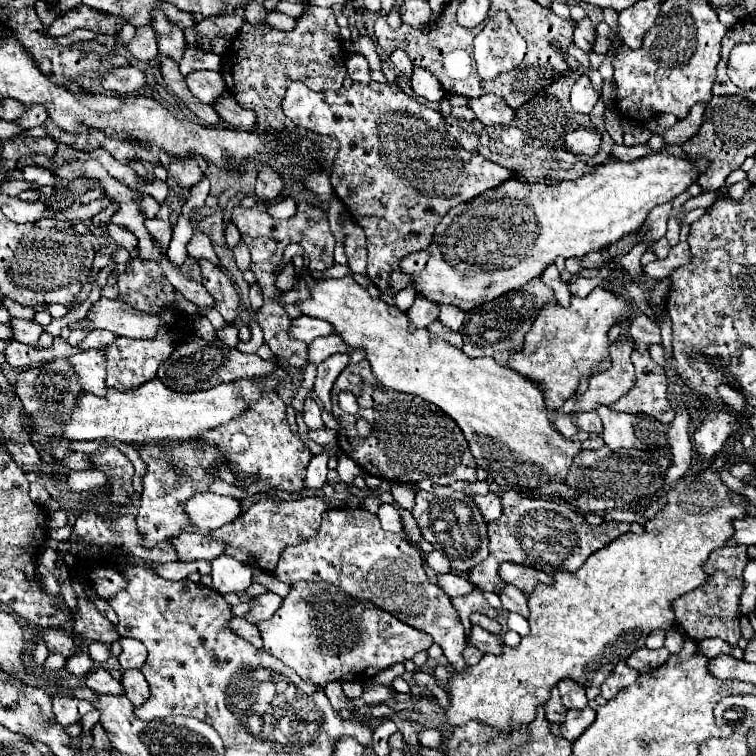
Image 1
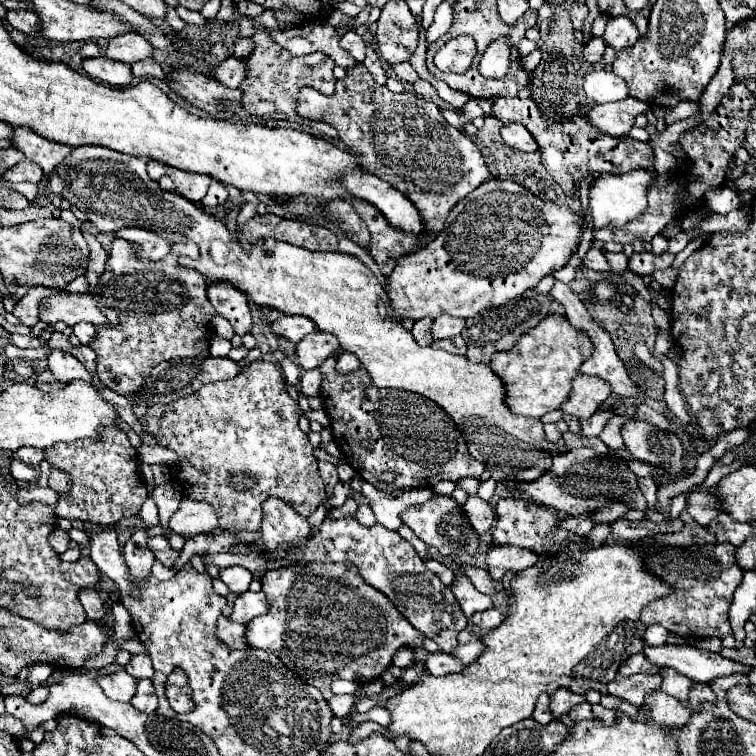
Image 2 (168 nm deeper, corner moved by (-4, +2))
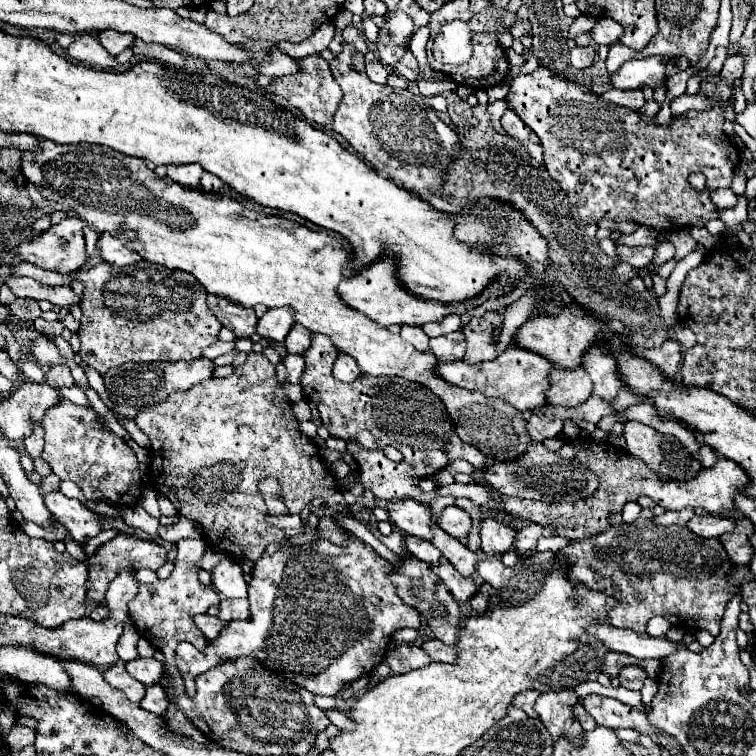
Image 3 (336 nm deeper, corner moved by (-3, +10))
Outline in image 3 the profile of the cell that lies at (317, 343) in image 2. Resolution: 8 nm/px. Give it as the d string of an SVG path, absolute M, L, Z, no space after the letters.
M294 324L284 338L284 346L290 354L304 354L310 346L310 332L308 328L302 328L300 324Z

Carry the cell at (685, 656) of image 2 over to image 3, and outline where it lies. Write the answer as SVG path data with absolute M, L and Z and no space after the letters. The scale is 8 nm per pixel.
M608 624L588 626L586 632L588 632L588 636L596 636L596 640L600 640L604 644L604 648L618 652L618 654L634 656L638 660L644 660L644 658L662 660L680 648L678 644L674 644L666 638L654 638L650 634L636 634L632 630L612 628Z

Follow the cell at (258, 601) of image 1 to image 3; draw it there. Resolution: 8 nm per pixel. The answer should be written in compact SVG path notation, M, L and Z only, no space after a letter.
M240 598L240 600L220 600L220 612L218 612L218 618L220 620L226 620L226 622L232 622L232 620L246 620L250 616L248 612L248 600L246 598Z

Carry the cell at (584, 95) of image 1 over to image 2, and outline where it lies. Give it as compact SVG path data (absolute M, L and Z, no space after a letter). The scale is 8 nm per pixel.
M593 70L593 72L585 74L583 90L585 90L585 96L589 100L593 100L595 104L623 100L627 96L625 82L617 74L605 72L605 70Z

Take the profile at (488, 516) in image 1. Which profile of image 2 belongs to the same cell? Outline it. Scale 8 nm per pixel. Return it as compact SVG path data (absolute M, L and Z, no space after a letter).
M475 494L475 496L469 496L463 506L465 506L463 510L465 510L471 526L479 534L485 534L487 530L493 528L493 524L495 524L495 512L493 512L493 506L489 502L485 502L483 498L479 498Z

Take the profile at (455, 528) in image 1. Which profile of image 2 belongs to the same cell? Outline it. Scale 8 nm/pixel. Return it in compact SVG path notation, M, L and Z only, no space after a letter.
M435 494L425 504L409 506L405 512L401 512L401 520L427 544L435 546L443 556L473 556L479 552L479 534L473 532L473 526L469 524L469 518L465 516L465 510L461 504L457 504L451 496L439 496Z

